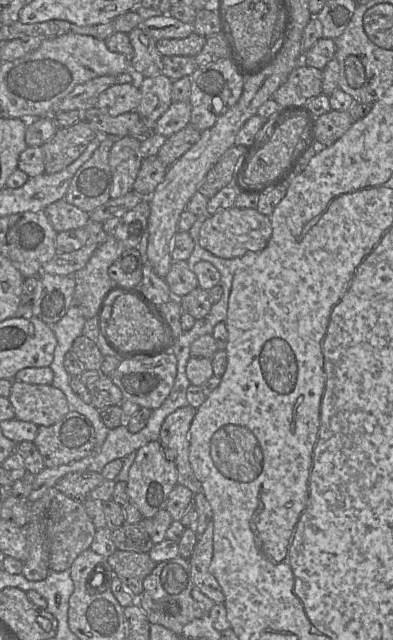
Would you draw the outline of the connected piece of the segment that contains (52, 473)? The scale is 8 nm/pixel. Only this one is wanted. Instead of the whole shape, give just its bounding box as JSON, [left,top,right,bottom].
[27,450,96,504]

